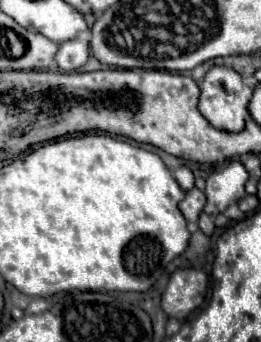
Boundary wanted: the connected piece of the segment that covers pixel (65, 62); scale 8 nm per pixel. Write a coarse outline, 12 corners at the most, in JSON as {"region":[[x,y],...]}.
{"region":[[74,40],[60,44],[56,64],[74,72],[90,56],[88,42]]}

